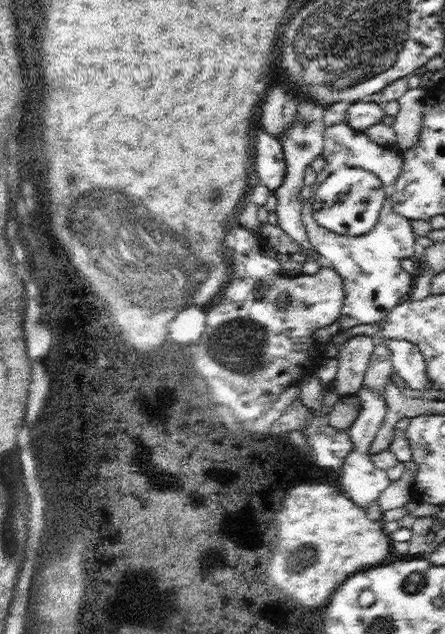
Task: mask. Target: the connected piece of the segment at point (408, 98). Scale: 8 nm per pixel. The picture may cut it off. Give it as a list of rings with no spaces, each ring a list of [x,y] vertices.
[[[409,89],[403,97],[397,99],[399,103],[399,113],[393,119],[393,131],[395,131],[395,149],[407,151],[417,143],[419,131],[421,131],[421,121],[423,121],[423,97],[427,91],[423,89]]]

